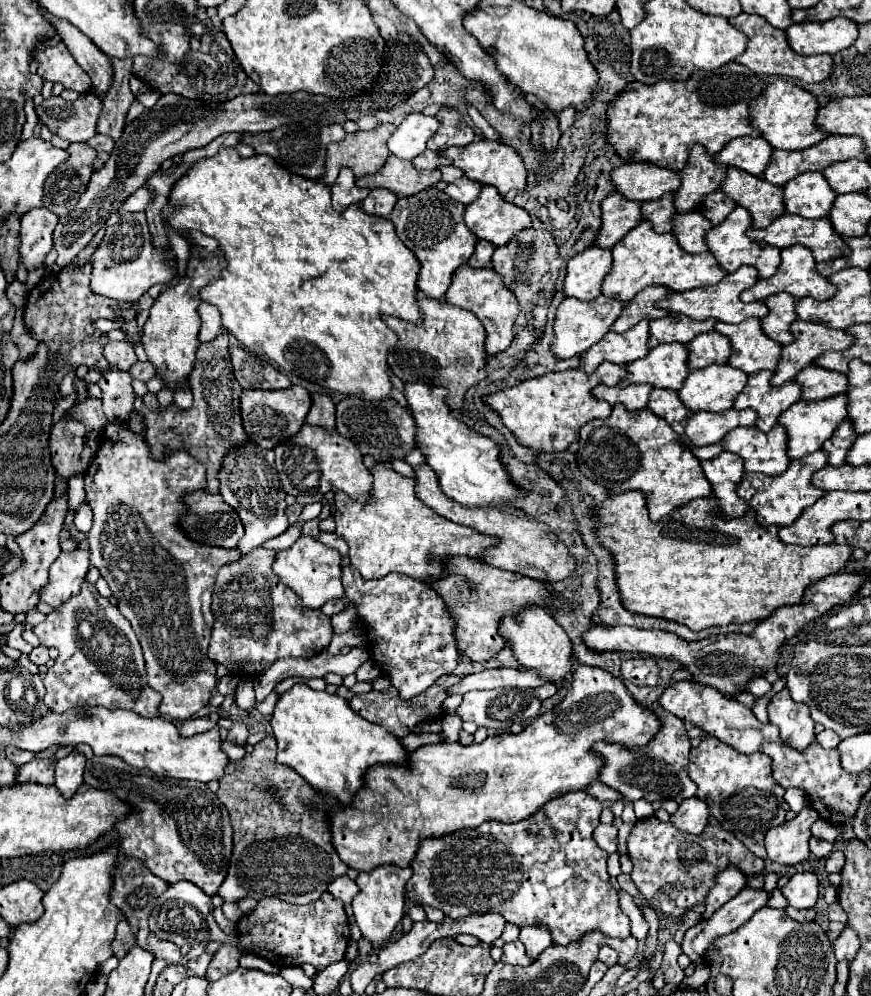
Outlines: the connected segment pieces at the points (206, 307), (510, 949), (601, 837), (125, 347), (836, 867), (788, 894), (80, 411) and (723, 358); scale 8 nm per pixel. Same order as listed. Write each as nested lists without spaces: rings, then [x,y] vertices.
[[[200,303],[198,313],[200,313],[200,319],[202,319],[202,327],[200,327],[198,339],[200,339],[200,343],[208,343],[216,335],[220,335],[220,331],[222,331],[220,311],[218,311],[218,307],[214,307],[210,303]]]
[[[512,941],[512,943],[506,943],[502,947],[502,963],[508,963],[508,965],[530,965],[532,959],[526,957],[526,951],[524,951],[524,945],[520,941]]]
[[[600,823],[594,829],[594,841],[598,843],[600,849],[606,853],[616,853],[616,841],[618,841],[618,829],[614,825],[604,825]]]
[[[110,341],[104,347],[104,357],[108,359],[110,367],[118,367],[118,369],[124,369],[124,371],[128,371],[138,361],[134,347],[126,341]]]
[[[836,849],[836,851],[832,851],[830,855],[828,855],[828,859],[826,859],[826,871],[828,873],[836,873],[836,871],[842,871],[842,867],[844,867],[844,853],[840,851],[840,849]]]
[[[796,873],[784,887],[782,895],[794,909],[812,909],[818,899],[818,879],[814,873]]]
[[[88,397],[82,405],[70,407],[68,411],[70,411],[72,419],[78,419],[78,421],[86,423],[88,429],[102,429],[108,423],[108,419],[106,419],[106,415],[102,411],[102,401],[100,399]]]
[[[718,331],[702,333],[688,343],[690,369],[704,369],[710,365],[726,365],[732,353],[732,343]]]

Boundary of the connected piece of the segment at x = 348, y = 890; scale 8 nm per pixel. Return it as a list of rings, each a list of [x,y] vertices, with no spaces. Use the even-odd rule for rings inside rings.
[[[344,875],[344,877],[338,877],[334,883],[330,883],[328,891],[332,893],[334,899],[340,899],[344,905],[350,905],[352,899],[354,899],[354,895],[356,895],[360,889],[358,889],[358,885],[356,885],[352,879],[348,879],[348,877]]]

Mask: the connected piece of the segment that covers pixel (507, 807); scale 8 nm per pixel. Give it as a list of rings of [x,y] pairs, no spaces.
[[[578,665],[574,675],[572,675],[572,685],[568,687],[568,693],[566,697],[562,699],[560,705],[556,705],[552,711],[544,713],[544,715],[538,715],[522,733],[514,735],[514,733],[500,733],[500,735],[490,735],[486,741],[482,743],[472,743],[468,747],[460,745],[460,743],[438,743],[438,745],[424,745],[420,749],[416,749],[414,753],[408,753],[408,765],[406,767],[398,767],[398,765],[378,765],[378,767],[370,767],[370,771],[366,773],[366,787],[362,787],[362,791],[358,791],[358,797],[354,799],[354,803],[350,807],[338,807],[336,803],[332,803],[332,799],[326,799],[326,807],[330,811],[330,825],[332,825],[332,843],[334,843],[334,849],[338,851],[340,859],[356,869],[356,871],[372,871],[376,867],[382,867],[382,865],[396,865],[396,867],[408,867],[414,857],[416,857],[416,851],[420,847],[420,841],[428,839],[428,837],[442,837],[442,835],[450,835],[450,833],[456,833],[458,829],[466,829],[466,827],[478,827],[486,821],[504,821],[504,823],[516,823],[516,821],[524,821],[528,817],[532,817],[538,809],[542,809],[548,801],[560,797],[560,795],[566,795],[570,791],[586,791],[590,787],[592,781],[598,779],[602,767],[604,767],[604,759],[602,755],[594,753],[592,751],[592,745],[598,743],[598,741],[604,741],[604,743],[618,743],[626,749],[638,749],[638,747],[644,747],[650,743],[650,739],[656,737],[656,733],[662,729],[662,723],[660,719],[656,717],[654,711],[648,711],[644,709],[640,703],[634,701],[634,697],[630,695],[630,691],[626,689],[626,685],[620,683],[620,679],[612,677],[608,671],[604,669],[596,669],[596,667],[584,667],[584,665]]]

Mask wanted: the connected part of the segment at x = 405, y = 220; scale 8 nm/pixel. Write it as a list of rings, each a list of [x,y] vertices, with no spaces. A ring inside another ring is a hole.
[[[430,187],[426,191],[420,191],[418,195],[400,197],[394,211],[390,213],[390,219],[396,225],[396,233],[398,233],[400,241],[422,263],[420,277],[418,277],[418,289],[426,297],[440,299],[446,293],[446,289],[450,287],[452,273],[460,265],[464,265],[470,259],[470,255],[474,253],[478,239],[474,239],[474,233],[468,231],[468,227],[464,223],[464,211],[466,211],[466,207],[462,203],[444,195],[444,191]]]

